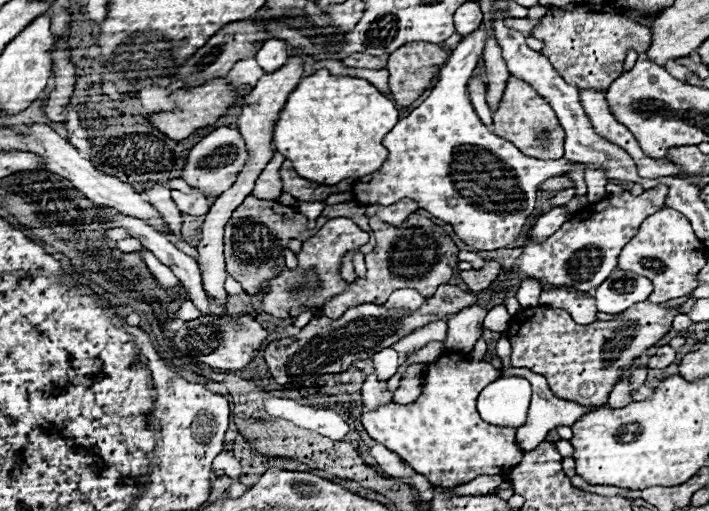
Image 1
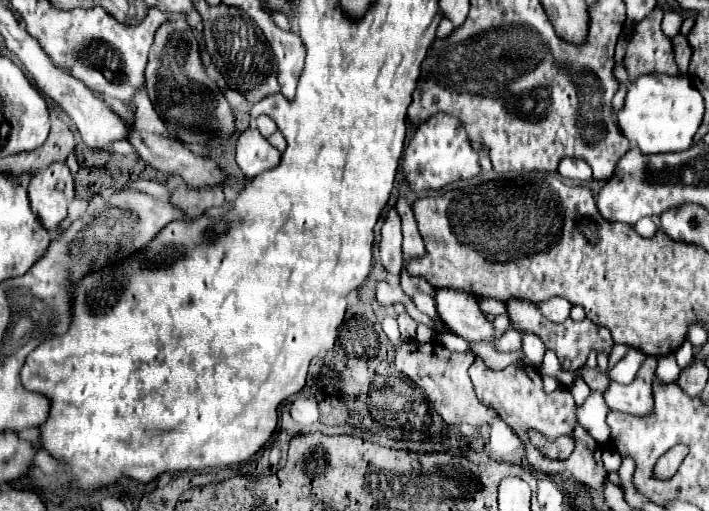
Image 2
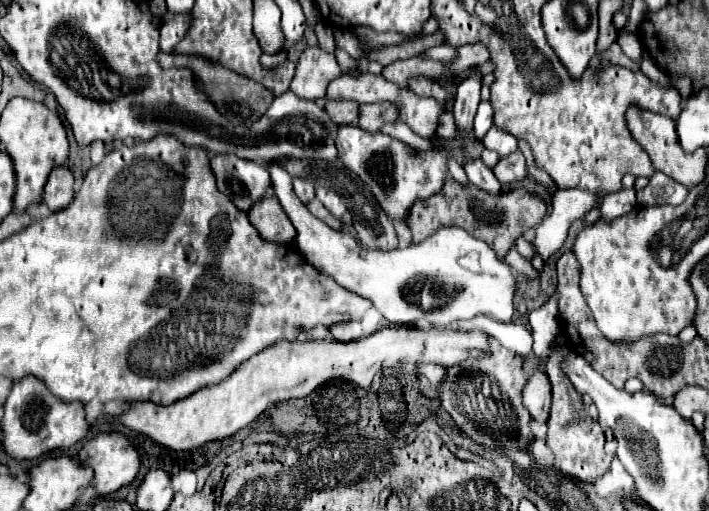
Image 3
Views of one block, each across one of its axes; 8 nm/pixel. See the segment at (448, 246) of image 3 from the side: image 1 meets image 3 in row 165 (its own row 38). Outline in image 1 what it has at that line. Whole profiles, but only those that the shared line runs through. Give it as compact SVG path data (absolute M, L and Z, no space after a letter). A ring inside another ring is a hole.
M270 38L264 42L264 46L256 52L256 62L264 72L274 72L282 68L288 62L288 44L280 38Z

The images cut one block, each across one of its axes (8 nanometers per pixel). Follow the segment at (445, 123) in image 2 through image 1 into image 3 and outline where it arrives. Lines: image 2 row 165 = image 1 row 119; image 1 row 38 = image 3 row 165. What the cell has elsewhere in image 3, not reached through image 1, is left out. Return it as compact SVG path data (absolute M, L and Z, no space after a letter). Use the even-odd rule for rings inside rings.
M468 160L462 168L464 168L470 184L474 184L474 186L478 186L480 190L490 192L490 194L494 194L494 196L502 192L502 190L500 190L500 182L496 180L494 172L492 172L488 166L484 166L482 160Z

